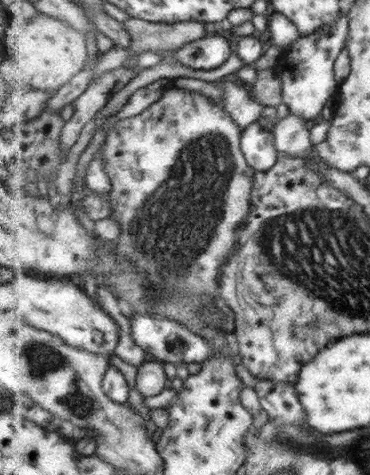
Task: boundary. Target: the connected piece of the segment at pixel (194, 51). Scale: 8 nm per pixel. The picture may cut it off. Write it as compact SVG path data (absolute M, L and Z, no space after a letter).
M206 35L177 49L177 58L182 65L193 69L218 69L232 55L230 41L217 35Z

